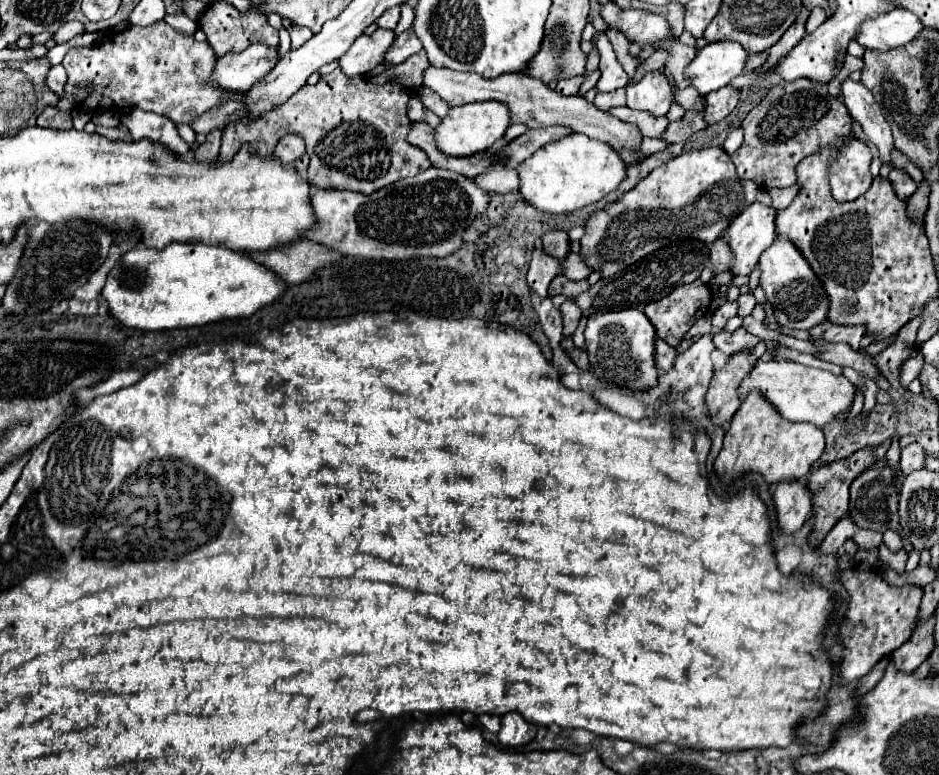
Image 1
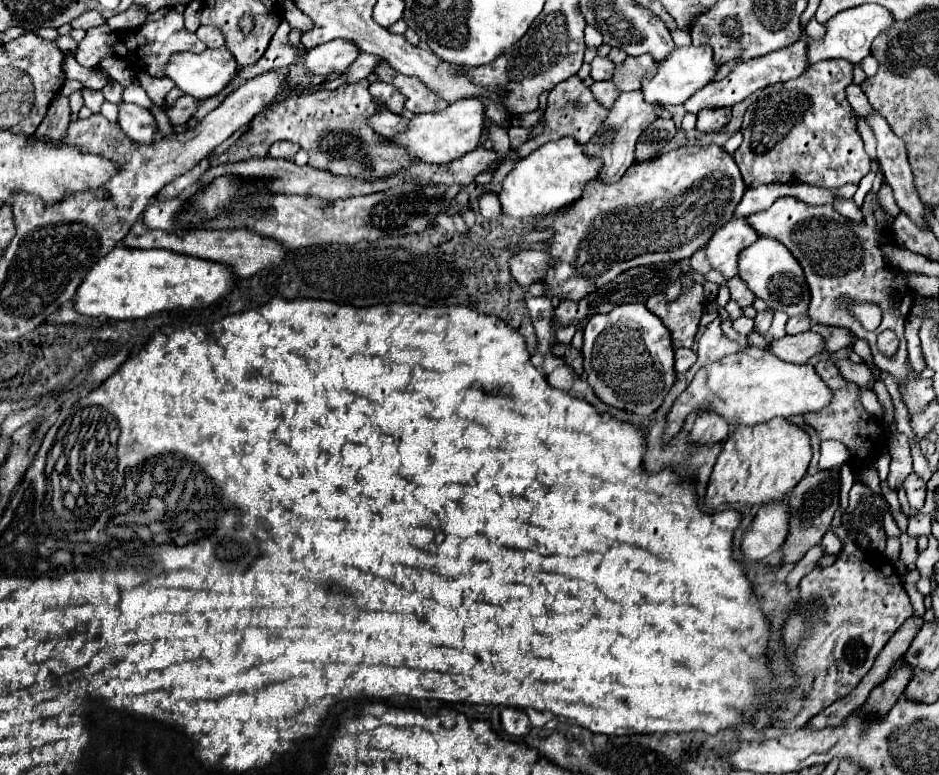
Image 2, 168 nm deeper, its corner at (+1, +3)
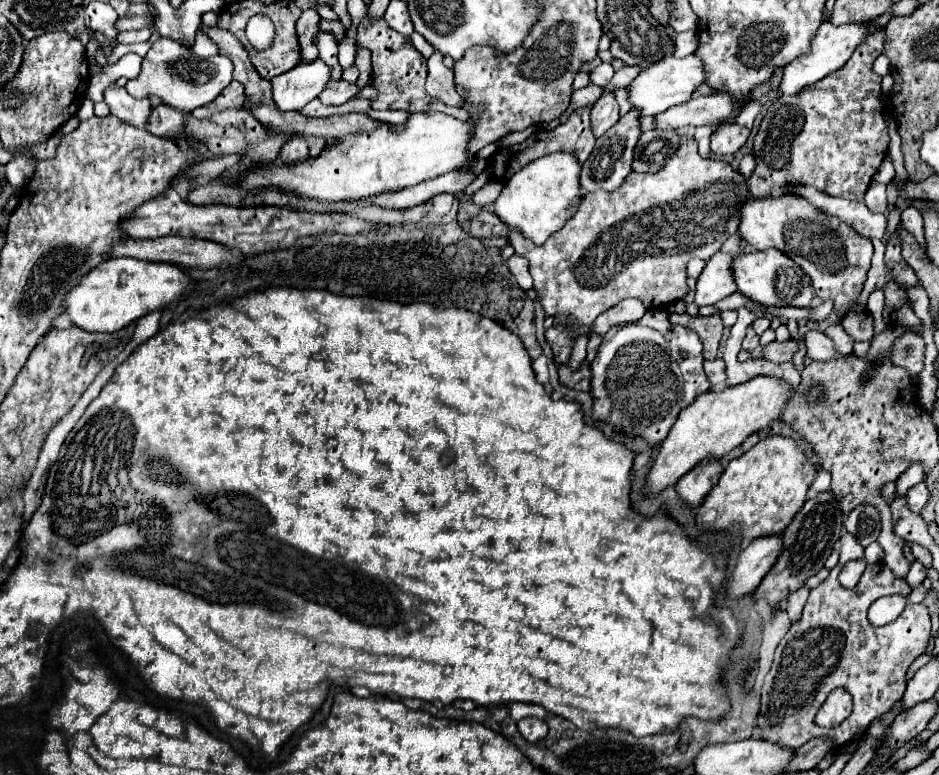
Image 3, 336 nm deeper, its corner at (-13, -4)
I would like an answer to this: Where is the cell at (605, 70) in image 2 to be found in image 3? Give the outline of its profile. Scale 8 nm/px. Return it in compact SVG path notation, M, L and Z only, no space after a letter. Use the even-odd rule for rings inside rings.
M603 62L601 66L597 66L597 68L591 72L591 82L593 82L593 84L597 84L597 86L607 86L607 84L609 84L609 80L613 78L613 74L615 74L613 66Z

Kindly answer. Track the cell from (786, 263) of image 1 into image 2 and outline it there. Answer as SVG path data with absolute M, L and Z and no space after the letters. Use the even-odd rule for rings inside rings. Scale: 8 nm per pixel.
M759 237L757 243L749 245L749 249L741 251L741 257L737 261L739 277L749 285L749 289L755 293L755 297L763 299L769 307L775 311L783 311L789 317L801 315L809 307L809 287L803 275L801 265L795 261L795 257L781 245L779 241L771 237Z

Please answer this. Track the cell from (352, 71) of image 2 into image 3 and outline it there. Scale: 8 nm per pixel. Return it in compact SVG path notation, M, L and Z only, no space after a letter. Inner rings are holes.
M331 80L327 88L319 94L319 100L328 106L342 105L359 94L359 86L344 80Z

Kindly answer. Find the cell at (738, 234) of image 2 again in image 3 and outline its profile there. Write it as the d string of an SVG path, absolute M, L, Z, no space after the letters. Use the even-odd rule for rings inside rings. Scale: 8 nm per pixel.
M717 252L711 260L707 260L707 266L703 268L697 280L697 294L695 294L697 306L713 306L715 302L737 292L731 262L733 256L725 252Z

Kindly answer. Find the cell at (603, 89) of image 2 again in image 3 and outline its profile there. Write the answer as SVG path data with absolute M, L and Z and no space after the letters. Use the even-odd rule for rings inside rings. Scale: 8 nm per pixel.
M605 92L591 110L591 124L595 136L607 132L619 120L619 104L615 100L615 92Z

